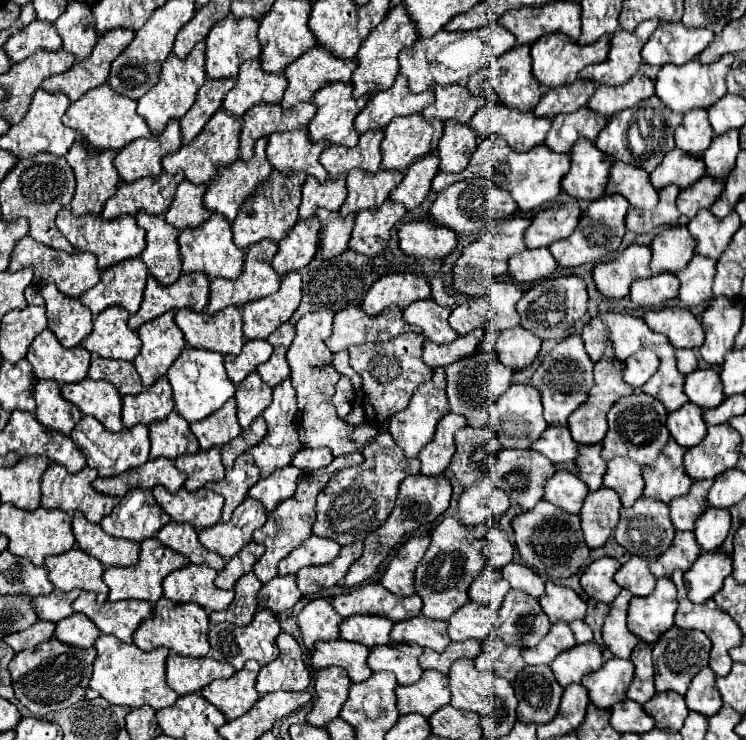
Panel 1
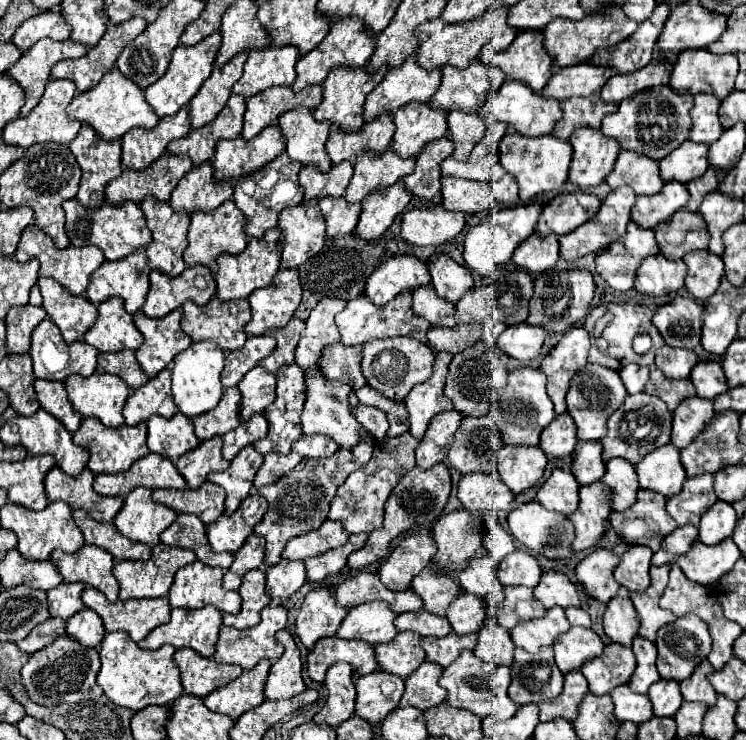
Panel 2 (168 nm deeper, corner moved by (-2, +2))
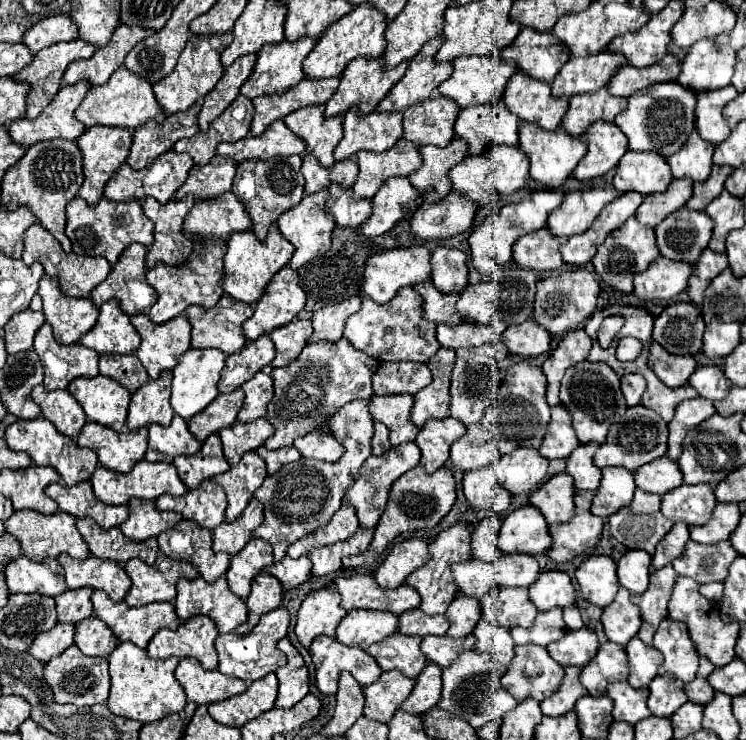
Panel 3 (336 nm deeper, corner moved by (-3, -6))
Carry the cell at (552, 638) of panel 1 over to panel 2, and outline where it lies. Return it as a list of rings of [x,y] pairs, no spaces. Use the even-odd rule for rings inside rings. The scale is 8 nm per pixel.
[[[553,607],[545,611],[541,619],[533,619],[529,623],[519,623],[511,629],[511,639],[515,647],[521,647],[529,653],[539,651],[541,647],[551,647],[557,637],[569,631],[569,621],[565,619],[565,611],[561,607]]]

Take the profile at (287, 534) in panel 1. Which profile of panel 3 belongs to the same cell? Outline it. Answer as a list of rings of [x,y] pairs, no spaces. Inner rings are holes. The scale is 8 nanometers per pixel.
[[[350,401],[346,403],[346,407],[342,407],[342,411],[334,415],[332,433],[344,445],[344,455],[336,463],[312,461],[302,457],[264,479],[262,487],[254,493],[254,497],[258,497],[258,501],[264,505],[264,521],[252,535],[270,541],[274,549],[274,561],[282,561],[286,549],[292,543],[310,535],[310,531],[326,525],[340,509],[342,497],[352,487],[364,461],[372,455],[372,425],[374,419],[368,411],[368,401]]]

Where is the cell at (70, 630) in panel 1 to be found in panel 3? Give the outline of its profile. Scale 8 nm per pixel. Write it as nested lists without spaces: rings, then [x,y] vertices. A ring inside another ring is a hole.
[[[88,617],[80,623],[76,623],[76,635],[74,643],[84,655],[96,655],[96,657],[108,657],[114,647],[118,645],[118,639],[110,631],[106,623],[102,623],[98,617]]]

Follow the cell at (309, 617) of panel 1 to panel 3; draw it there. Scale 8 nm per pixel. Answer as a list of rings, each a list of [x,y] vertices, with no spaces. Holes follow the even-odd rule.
[[[332,587],[314,591],[300,605],[294,633],[308,649],[320,635],[336,637],[336,627],[344,615],[346,611],[340,607],[340,595]]]

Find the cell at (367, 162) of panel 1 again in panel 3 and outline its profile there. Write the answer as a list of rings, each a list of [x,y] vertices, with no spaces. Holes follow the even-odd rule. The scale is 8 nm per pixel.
[[[354,109],[344,115],[344,137],[334,149],[334,159],[352,159],[356,151],[384,153],[402,137],[402,113],[380,113],[358,117]]]

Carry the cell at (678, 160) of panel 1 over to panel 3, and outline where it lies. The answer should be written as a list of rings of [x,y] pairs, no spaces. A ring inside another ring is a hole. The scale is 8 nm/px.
[[[694,131],[690,139],[680,147],[680,151],[670,155],[670,159],[666,161],[670,165],[674,179],[688,177],[694,183],[702,183],[702,179],[710,175],[712,153],[714,153],[714,145],[706,143],[706,139],[702,139],[698,131]]]

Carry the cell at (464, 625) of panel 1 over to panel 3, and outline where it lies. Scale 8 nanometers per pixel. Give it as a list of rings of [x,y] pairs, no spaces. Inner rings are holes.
[[[458,595],[452,605],[446,611],[446,617],[450,621],[450,629],[448,635],[450,637],[466,637],[474,631],[476,623],[482,617],[482,607],[480,601],[474,597],[466,597],[466,595]]]

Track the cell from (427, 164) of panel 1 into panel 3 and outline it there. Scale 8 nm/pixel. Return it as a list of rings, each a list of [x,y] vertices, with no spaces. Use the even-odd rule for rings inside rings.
[[[452,139],[442,149],[434,145],[424,145],[420,147],[420,155],[422,167],[414,175],[410,175],[410,183],[418,191],[422,191],[424,201],[436,203],[450,193],[450,181],[446,173],[450,171],[450,167],[466,157],[466,141]]]

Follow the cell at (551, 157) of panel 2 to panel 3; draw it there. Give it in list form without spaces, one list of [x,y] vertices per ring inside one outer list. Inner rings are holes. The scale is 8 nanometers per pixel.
[[[522,123],[520,127],[520,149],[530,159],[530,179],[546,185],[546,187],[560,187],[572,175],[574,167],[586,155],[586,143],[580,137],[570,137],[562,127],[554,131],[540,129],[538,125]]]

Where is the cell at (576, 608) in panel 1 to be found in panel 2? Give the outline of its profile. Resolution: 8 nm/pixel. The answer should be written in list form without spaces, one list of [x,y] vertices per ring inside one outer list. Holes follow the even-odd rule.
[[[559,571],[543,573],[543,577],[533,593],[545,609],[551,609],[555,605],[563,607],[563,609],[579,605],[579,595],[577,595],[575,585],[569,581],[567,575],[559,573]]]

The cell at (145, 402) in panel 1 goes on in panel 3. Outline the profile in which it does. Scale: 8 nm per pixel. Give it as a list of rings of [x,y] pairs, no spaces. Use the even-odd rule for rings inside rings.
[[[162,371],[160,379],[148,381],[132,395],[126,421],[132,431],[150,423],[158,423],[164,427],[170,425],[174,417],[174,409],[170,405],[170,381],[172,371]]]

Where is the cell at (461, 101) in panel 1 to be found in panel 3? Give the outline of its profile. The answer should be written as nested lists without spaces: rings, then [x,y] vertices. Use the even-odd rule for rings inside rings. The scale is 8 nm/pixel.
[[[498,53],[488,57],[458,57],[454,61],[452,75],[432,91],[434,97],[452,99],[460,109],[482,105],[490,101],[493,105],[499,103],[508,79],[516,73],[516,65],[512,61],[504,61]]]

